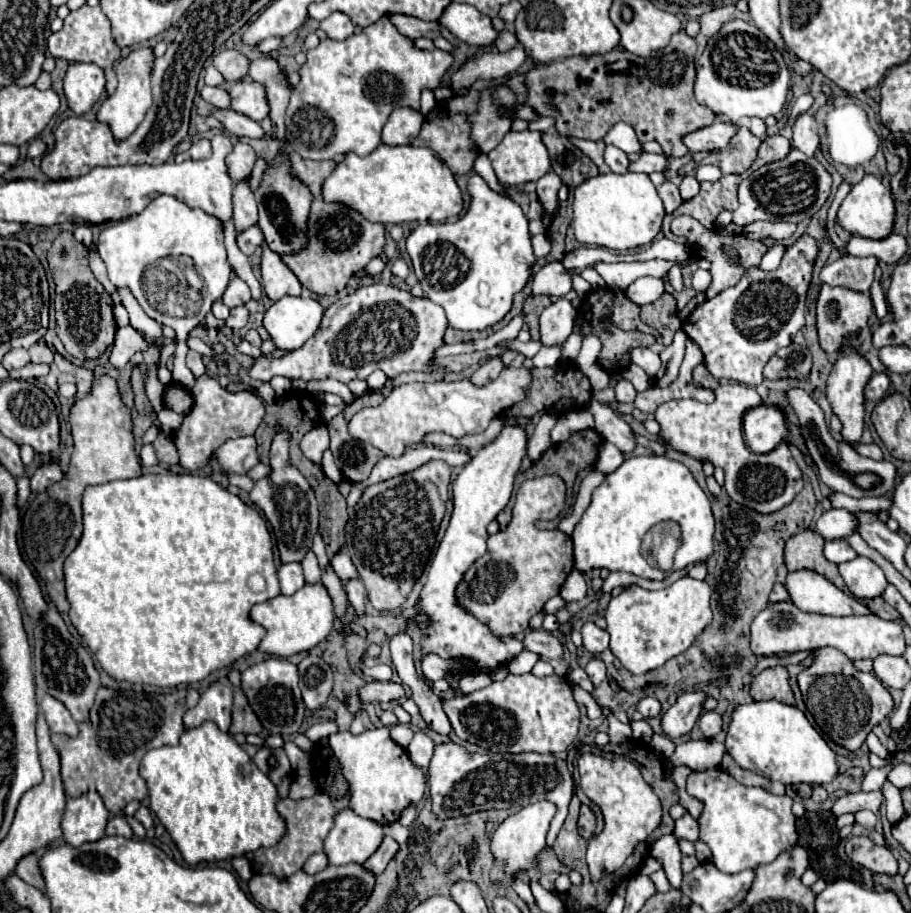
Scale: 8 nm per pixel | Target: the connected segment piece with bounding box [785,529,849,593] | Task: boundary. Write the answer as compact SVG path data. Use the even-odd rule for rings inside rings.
M801 531L793 535L785 545L785 565L789 571L811 569L823 577L827 577L835 587L849 593L843 577L837 571L837 565L823 557L825 539L815 531Z

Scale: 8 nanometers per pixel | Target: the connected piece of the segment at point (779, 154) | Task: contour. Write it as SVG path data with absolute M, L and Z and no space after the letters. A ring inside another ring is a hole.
M769 135L759 149L759 159L755 161L755 167L763 167L767 163L785 159L789 155L789 151L791 151L791 143L785 137Z

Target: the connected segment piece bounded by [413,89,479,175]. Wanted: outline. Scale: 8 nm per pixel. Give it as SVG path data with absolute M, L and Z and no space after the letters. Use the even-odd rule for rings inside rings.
M471 89L467 95L455 95L449 101L439 101L435 105L435 109L425 117L421 133L413 141L415 147L433 149L449 165L449 169L455 175L457 173L469 173L473 169L475 157L479 155L479 149L469 139L469 123L467 123L467 115L477 109L477 97L479 97L479 91Z

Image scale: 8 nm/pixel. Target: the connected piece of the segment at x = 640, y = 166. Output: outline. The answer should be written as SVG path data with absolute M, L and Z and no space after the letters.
M641 153L641 157L629 165L629 171L639 171L639 173L653 173L653 171L665 171L669 165L669 159L665 155L651 155L651 153Z

